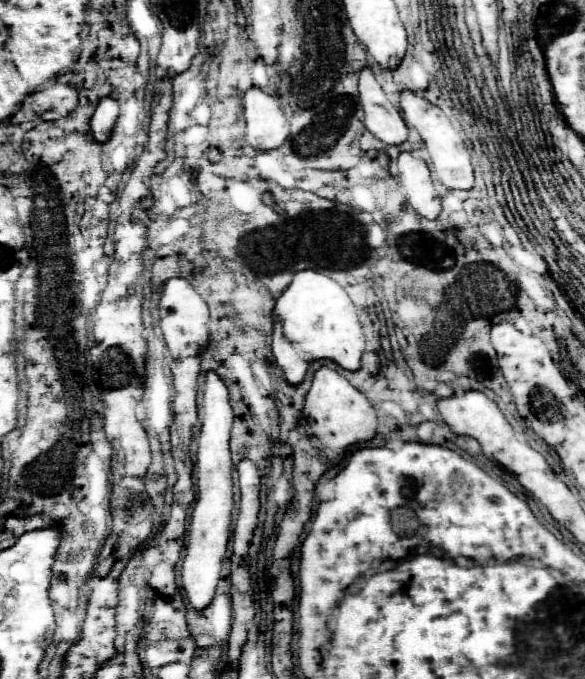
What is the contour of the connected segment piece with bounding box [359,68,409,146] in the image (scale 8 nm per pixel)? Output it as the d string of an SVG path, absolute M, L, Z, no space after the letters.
M369 68L359 72L359 96L361 106L365 110L365 126L367 130L385 142L387 146L399 146L407 140L407 126L399 114L399 110L387 100L385 92L381 90L379 82L375 80Z

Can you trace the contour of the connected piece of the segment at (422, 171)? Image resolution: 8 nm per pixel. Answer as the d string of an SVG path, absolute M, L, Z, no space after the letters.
M411 152L399 154L399 184L419 216L427 220L435 220L439 216L441 198L435 192L431 172L423 158L413 156Z

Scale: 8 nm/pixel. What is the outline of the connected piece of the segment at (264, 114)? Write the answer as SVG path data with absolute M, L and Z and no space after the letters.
M249 88L243 98L243 108L247 120L247 142L255 150L275 150L287 140L289 122L269 94L259 88Z

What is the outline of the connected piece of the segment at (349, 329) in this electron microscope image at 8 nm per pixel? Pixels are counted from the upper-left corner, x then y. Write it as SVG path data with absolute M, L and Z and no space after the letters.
M301 270L295 272L291 284L281 292L273 310L273 356L277 366L287 374L289 384L299 384L313 360L327 358L337 362L345 370L359 370L361 356L365 352L365 334L361 330L357 310L335 280L317 272Z

